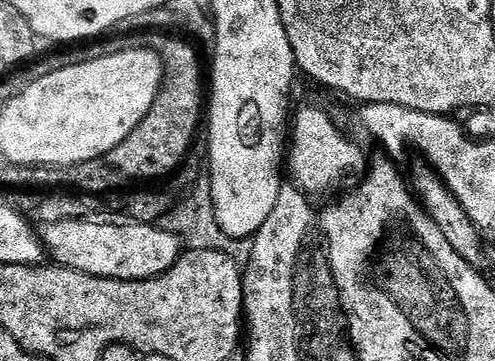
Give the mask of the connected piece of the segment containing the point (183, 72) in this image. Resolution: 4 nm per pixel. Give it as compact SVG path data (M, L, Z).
M141 31L138 33L120 34L119 39L99 37L94 41L83 41L78 45L63 45L52 55L44 54L30 64L32 76L48 75L57 69L65 69L74 63L84 63L87 55L96 55L99 59L118 51L132 51L138 47L147 47L158 51L163 59L163 84L159 86L157 97L145 113L145 117L111 150L109 162L120 176L128 175L131 179L159 179L179 167L179 162L187 155L191 142L195 139L195 130L199 127L199 118L205 115L205 67L199 64L199 55L195 47L186 38L175 33L156 33Z

